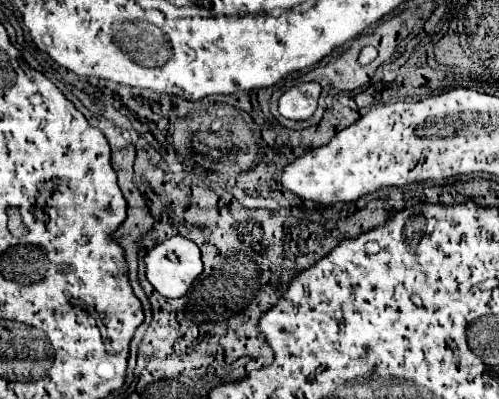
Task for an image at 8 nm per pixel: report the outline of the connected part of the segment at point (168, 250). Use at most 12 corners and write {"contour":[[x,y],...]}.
{"contour":[[180,235],[150,249],[146,279],[182,297],[202,273],[198,245]]}

